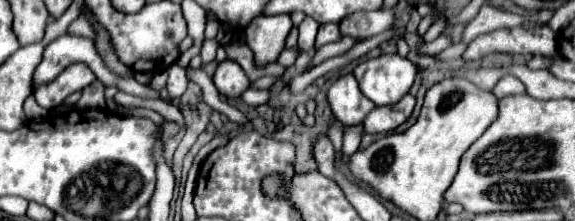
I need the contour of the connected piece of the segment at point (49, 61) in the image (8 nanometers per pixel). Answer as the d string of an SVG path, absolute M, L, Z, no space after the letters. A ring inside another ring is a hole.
M66 34L66 36L60 36L58 40L54 40L54 42L46 48L46 52L42 54L42 62L40 62L38 68L34 70L34 78L32 78L34 90L36 90L38 86L42 86L42 84L52 82L62 70L66 70L70 64L76 64L76 62L86 64L86 66L96 74L96 78L98 78L100 82L104 82L106 86L116 86L116 88L122 90L122 92L128 92L128 94L134 94L134 96L142 96L142 98L158 98L158 94L156 94L154 90L150 90L148 86L138 84L134 78L118 76L116 72L110 72L110 70L104 66L104 60L98 56L96 46L94 46L92 40L82 40L82 38L78 38L78 36L68 36L68 34Z

